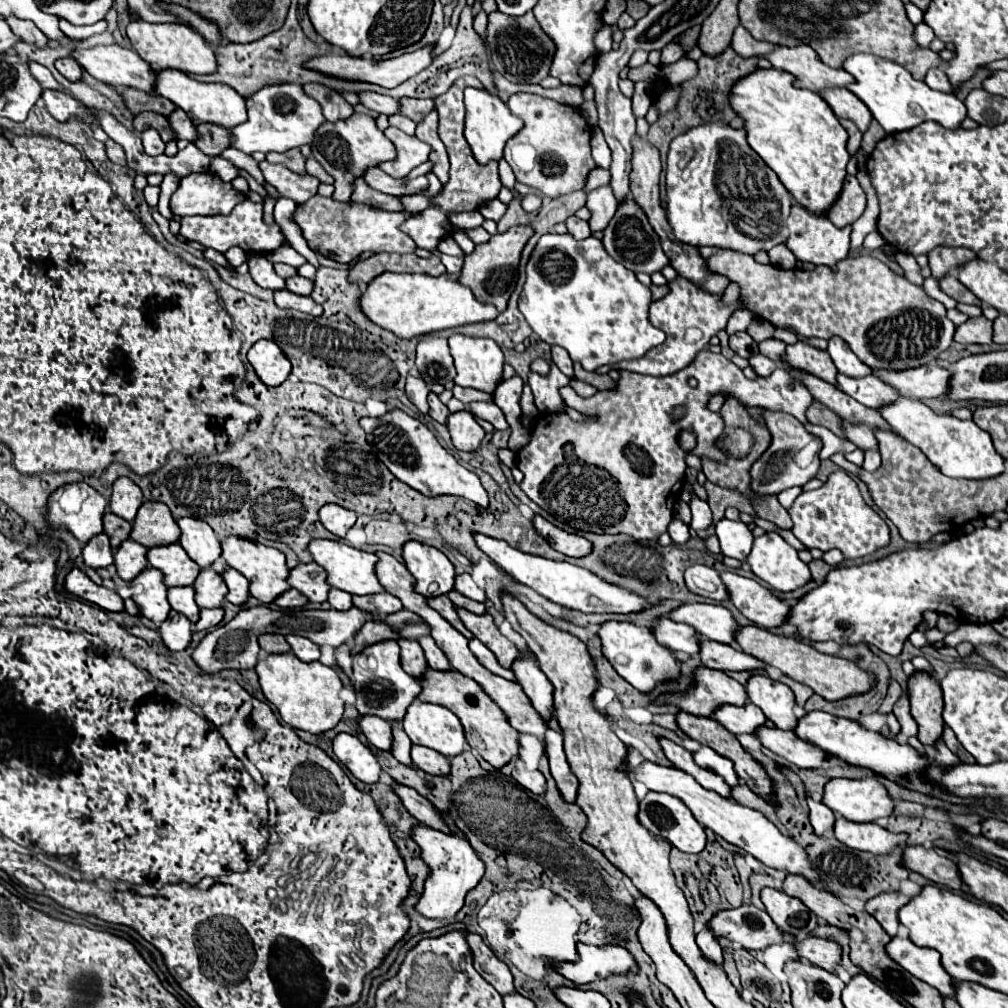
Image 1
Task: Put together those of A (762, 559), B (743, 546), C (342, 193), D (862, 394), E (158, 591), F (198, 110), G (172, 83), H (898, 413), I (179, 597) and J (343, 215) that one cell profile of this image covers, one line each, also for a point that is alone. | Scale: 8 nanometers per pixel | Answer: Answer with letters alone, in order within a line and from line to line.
A
B
C
D
E
F G
H
I
J

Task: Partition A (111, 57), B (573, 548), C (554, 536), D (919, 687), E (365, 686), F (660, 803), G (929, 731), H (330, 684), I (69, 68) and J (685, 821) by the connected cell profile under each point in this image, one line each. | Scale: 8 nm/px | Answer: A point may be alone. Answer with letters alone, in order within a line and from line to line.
A
B C
D G
E
F J
H
I

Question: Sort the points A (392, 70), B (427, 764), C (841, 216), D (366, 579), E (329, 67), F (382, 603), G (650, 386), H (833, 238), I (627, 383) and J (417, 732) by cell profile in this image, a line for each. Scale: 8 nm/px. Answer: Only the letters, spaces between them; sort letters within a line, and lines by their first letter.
A E
B
C
D
F
G I
H
J

